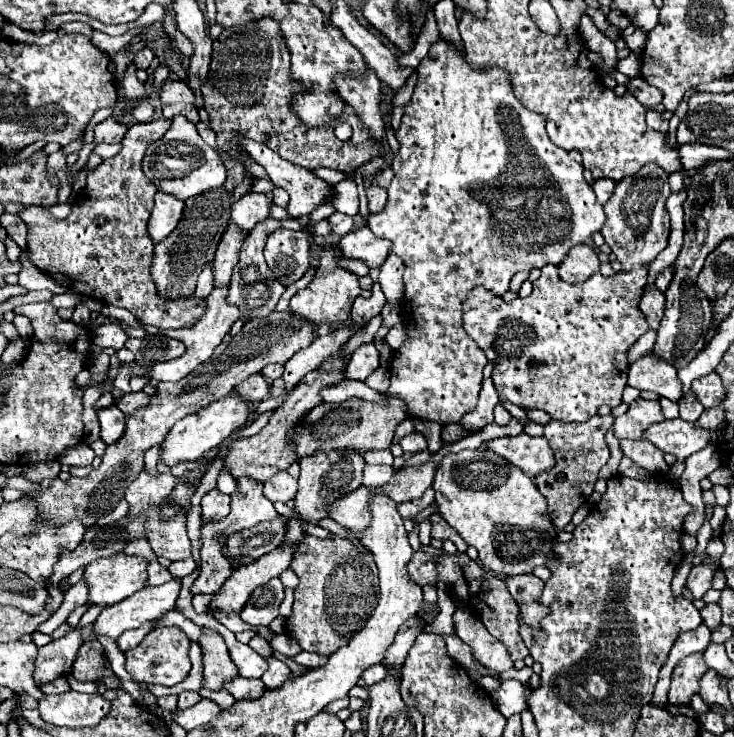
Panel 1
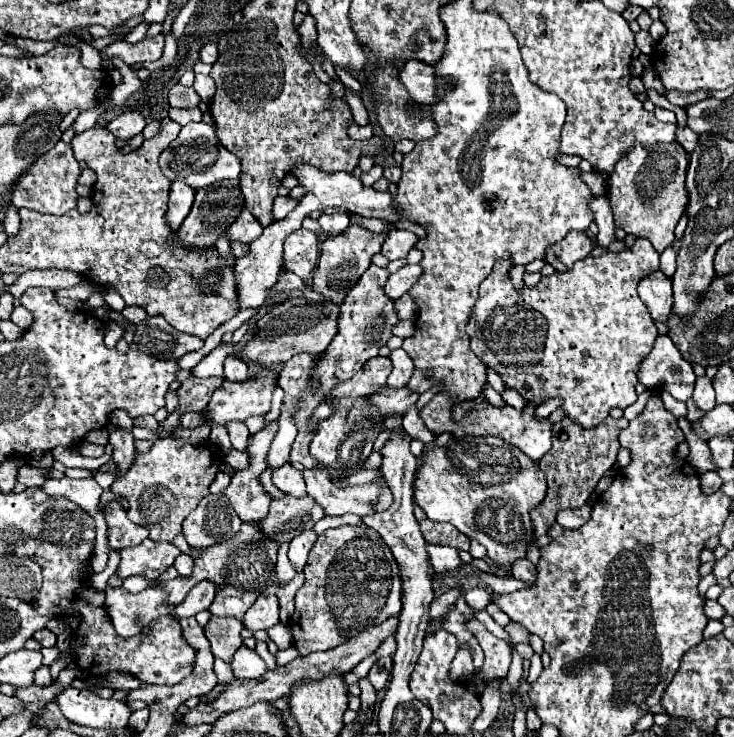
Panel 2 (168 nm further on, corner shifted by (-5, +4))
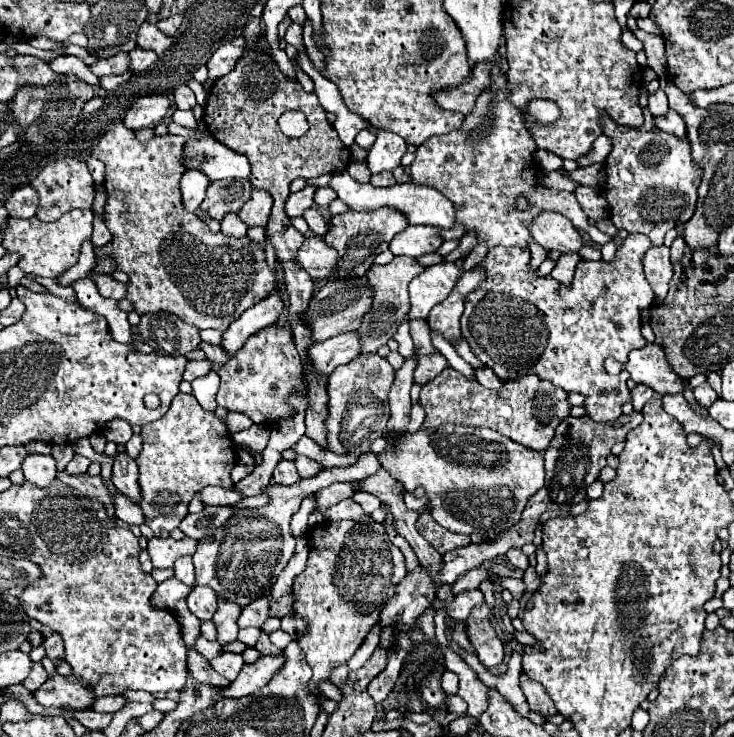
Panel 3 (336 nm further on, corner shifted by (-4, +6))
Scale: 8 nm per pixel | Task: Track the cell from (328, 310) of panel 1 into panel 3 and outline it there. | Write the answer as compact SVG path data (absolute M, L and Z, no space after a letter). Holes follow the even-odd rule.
M376 209L374 213L358 213L358 211L346 211L342 215L332 217L330 233L324 235L324 241L338 251L338 263L334 267L334 279L358 279L364 277L370 265L374 263L374 257L388 249L388 243L392 237L408 227L406 217L398 213L396 209Z

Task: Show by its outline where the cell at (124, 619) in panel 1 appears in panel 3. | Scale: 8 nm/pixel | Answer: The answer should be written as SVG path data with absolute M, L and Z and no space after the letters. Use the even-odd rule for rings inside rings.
M364 453L350 467L322 469L316 477L302 479L298 485L270 485L266 489L272 499L268 505L258 509L236 509L234 517L230 517L230 521L226 521L226 525L222 525L214 537L198 541L196 553L192 555L196 567L196 585L210 585L218 597L240 607L246 607L258 597L266 595L294 553L296 541L290 535L290 517L296 513L300 501L310 493L332 485L334 481L358 481L372 475L374 471L374 455Z

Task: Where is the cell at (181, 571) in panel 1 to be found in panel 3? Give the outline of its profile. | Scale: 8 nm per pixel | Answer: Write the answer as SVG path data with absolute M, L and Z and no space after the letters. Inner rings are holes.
M180 557L174 563L174 573L176 573L176 577L182 583L194 587L194 565L192 565L192 557Z

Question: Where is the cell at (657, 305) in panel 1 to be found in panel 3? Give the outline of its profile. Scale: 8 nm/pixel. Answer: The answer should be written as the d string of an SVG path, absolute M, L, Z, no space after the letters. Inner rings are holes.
M666 245L650 247L642 259L646 279L656 295L658 301L664 301L668 293L668 281L672 279L672 265L670 265L670 249Z

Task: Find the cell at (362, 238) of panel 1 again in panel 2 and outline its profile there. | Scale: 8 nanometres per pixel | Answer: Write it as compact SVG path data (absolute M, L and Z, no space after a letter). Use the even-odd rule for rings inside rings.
M393 229L387 233L387 239L383 243L381 255L385 255L387 259L405 259L409 255L409 251L415 247L417 243L417 235L405 229Z

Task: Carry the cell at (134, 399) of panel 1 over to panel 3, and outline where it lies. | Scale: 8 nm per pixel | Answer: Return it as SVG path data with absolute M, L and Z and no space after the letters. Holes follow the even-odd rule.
M179 392L168 413L142 427L144 447L136 457L140 469L140 509L144 513L146 525L154 531L156 537L170 537L170 531L180 525L188 513L188 503L206 485L230 487L230 471L234 461L234 443L228 437L226 425L214 415L204 411L194 395Z

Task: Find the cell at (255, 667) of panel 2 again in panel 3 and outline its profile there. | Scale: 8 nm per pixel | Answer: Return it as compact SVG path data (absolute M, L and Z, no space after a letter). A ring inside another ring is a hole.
M224 651L224 653L218 655L216 659L212 659L210 665L212 665L222 677L226 677L228 681L234 681L234 679L238 677L238 673L242 671L242 667L244 667L244 659L242 659L242 653Z

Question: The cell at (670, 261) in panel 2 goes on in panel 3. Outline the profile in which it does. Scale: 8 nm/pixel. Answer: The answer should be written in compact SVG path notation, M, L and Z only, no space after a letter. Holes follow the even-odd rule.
M678 235L678 237L674 239L672 247L670 247L670 261L672 261L672 265L676 265L676 263L680 261L682 253L684 253L684 247L686 247L686 243L682 241L682 235Z

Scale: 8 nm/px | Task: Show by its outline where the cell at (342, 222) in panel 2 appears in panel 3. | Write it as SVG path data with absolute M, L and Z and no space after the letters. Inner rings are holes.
M314 207L306 209L304 219L308 221L308 225L310 225L310 229L312 229L314 235L320 235L320 237L322 237L324 233L330 231L330 221L328 221L328 219L318 211L318 209L314 209Z

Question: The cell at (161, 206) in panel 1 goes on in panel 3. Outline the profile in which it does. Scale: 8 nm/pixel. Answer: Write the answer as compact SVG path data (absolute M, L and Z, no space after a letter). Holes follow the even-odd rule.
M196 169L186 171L180 179L180 191L182 191L182 205L188 211L196 211L202 203L202 197L206 193L206 185L210 185L208 177L204 173L198 173Z

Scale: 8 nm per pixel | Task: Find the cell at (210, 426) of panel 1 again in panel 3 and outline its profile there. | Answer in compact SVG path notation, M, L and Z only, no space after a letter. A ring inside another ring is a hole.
M266 327L246 341L246 345L236 353L232 361L220 365L220 389L216 401L228 411L238 411L248 415L254 423L274 423L278 417L286 417L286 393L290 389L302 389L302 361L294 347L290 329L286 327Z

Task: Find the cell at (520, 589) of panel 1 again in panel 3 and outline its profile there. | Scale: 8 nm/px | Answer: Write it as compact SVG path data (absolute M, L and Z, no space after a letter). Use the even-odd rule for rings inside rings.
M510 549L510 551L506 553L506 557L508 557L508 561L510 561L516 569L520 569L520 571L526 571L526 569L528 569L528 557L526 557L520 549Z

